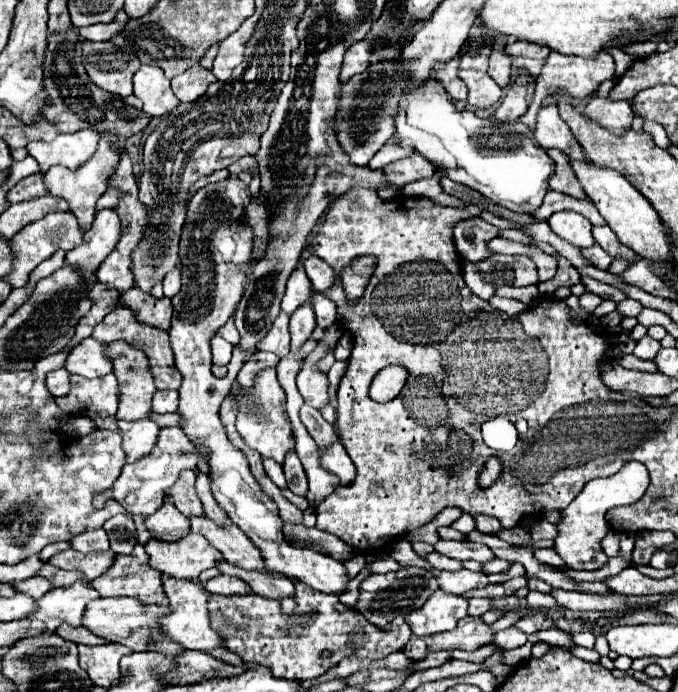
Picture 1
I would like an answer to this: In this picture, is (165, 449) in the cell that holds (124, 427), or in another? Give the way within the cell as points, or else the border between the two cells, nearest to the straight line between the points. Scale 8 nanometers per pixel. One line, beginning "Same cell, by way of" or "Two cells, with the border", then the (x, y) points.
Two cells, with the border (126, 462), (134, 463), (137, 459), (142, 459), (150, 454), (158, 443), (160, 429)

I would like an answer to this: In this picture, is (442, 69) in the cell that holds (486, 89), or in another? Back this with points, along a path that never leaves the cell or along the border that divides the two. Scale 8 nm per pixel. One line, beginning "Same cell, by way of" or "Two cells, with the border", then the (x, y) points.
Two cells, with the border (460, 70), (458, 72), (459, 77), (462, 79), (462, 82), (465, 82), (467, 84), (468, 87), (468, 99), (466, 100), (465, 104)

